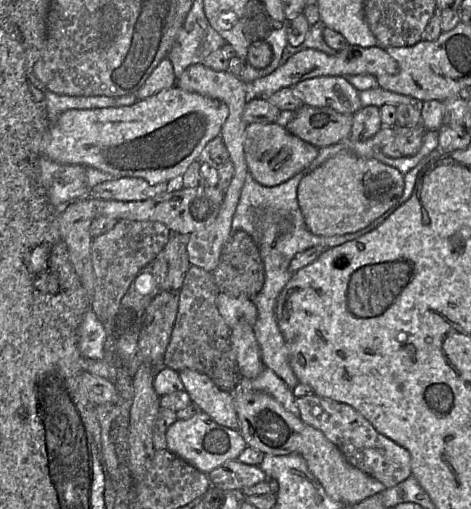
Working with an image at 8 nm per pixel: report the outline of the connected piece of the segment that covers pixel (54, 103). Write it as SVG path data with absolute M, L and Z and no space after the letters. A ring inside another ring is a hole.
M46 91L46 110L49 125L52 126L58 117L68 110L90 110L103 107L114 107L115 97L95 96L95 97L72 97L57 95Z

